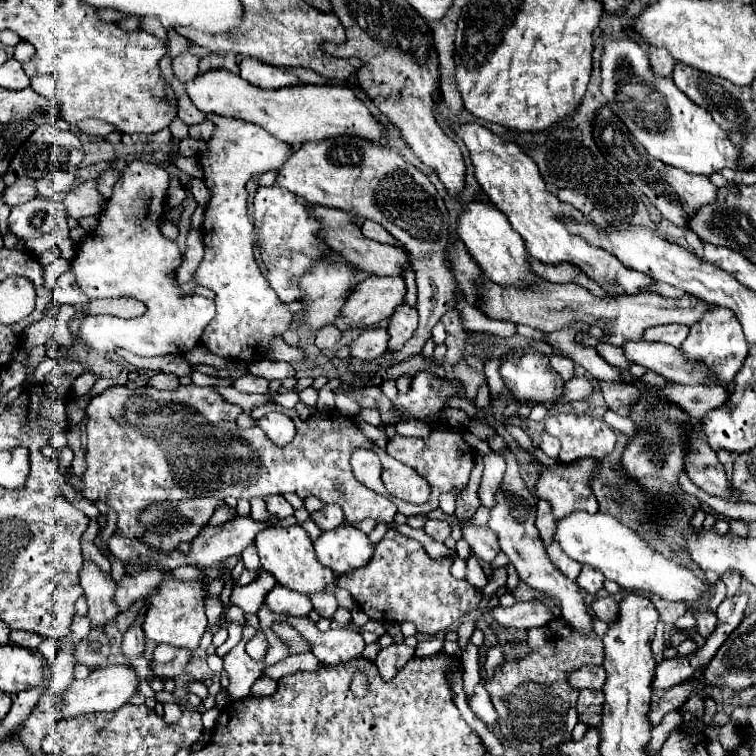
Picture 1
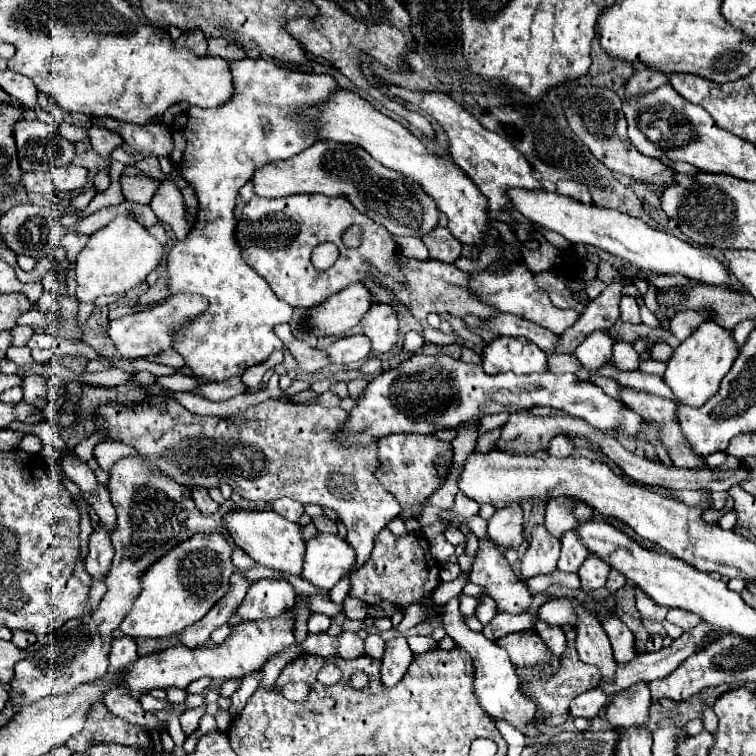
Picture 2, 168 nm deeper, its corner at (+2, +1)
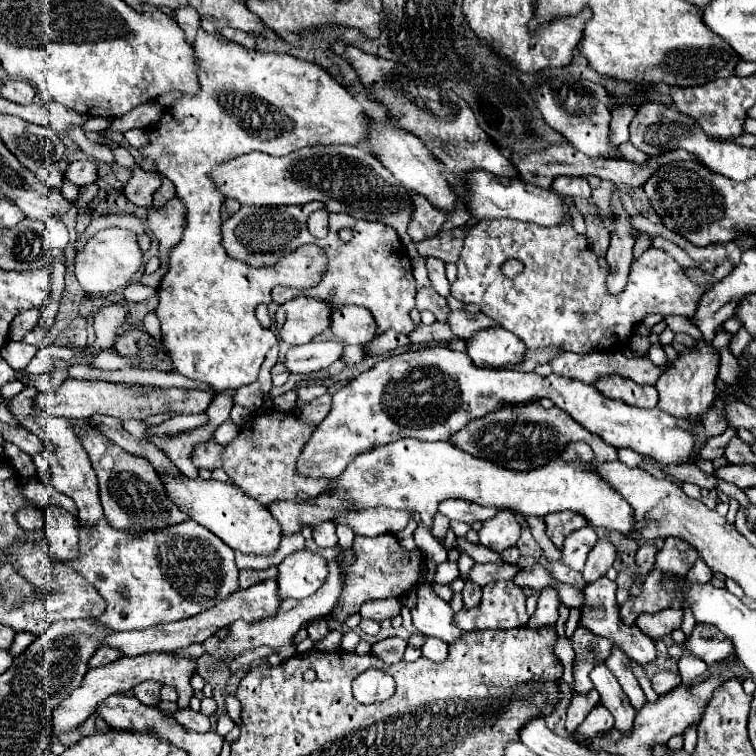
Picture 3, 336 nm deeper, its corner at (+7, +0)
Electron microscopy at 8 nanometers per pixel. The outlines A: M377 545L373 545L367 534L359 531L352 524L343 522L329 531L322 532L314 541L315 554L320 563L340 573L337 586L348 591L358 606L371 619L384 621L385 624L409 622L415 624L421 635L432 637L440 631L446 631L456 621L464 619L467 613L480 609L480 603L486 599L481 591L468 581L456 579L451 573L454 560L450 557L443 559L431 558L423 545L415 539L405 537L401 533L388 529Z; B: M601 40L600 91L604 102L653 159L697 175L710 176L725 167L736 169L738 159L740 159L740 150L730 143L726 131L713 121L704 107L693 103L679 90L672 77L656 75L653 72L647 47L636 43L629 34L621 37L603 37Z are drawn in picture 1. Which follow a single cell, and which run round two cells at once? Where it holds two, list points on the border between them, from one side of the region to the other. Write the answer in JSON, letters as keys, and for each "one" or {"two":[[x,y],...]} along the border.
{"A":{"two":[[374,545],[372,556],[363,566],[340,574]]},"B":"one"}

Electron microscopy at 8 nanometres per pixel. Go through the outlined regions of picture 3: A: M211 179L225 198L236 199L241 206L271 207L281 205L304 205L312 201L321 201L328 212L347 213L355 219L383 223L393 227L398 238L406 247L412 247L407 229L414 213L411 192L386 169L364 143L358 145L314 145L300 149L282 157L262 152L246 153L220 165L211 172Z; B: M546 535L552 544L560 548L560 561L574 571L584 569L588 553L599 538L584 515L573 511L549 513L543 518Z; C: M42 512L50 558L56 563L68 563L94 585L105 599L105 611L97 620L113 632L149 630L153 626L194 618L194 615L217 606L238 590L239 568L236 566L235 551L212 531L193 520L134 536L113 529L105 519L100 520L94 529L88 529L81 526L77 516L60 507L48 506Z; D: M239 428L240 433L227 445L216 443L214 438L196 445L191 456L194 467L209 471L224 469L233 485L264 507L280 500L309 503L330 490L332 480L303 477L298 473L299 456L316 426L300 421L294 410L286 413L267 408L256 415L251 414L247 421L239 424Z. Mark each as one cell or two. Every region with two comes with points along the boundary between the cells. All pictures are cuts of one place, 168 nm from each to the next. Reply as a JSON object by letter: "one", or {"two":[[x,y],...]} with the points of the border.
{"A":"one","B":{"two":[[588,526],[574,529],[563,540],[561,548]]},"C":{"two":[[81,526],[78,529],[78,554],[68,563]]},"D":"one"}

